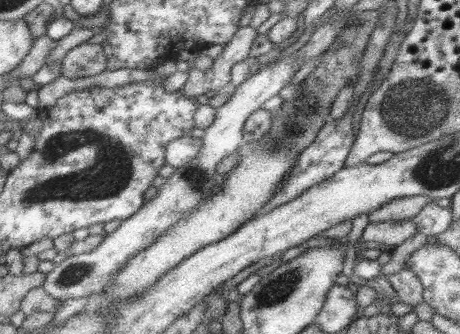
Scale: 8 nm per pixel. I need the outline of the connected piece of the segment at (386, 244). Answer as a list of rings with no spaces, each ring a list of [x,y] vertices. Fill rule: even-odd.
[[[411,220],[368,223],[361,232],[360,241],[381,243],[382,249],[393,249],[415,233]]]

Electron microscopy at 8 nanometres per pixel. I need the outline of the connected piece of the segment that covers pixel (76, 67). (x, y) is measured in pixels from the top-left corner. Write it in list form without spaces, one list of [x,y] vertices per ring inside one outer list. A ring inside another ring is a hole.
[[[83,42],[77,48],[69,50],[63,62],[63,76],[67,78],[83,78],[99,74],[106,69],[107,58],[103,54],[101,44]]]

